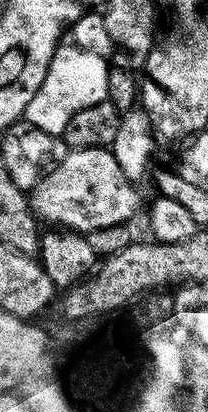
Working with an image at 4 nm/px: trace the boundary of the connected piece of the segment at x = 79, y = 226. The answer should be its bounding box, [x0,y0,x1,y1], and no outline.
[33,148,141,234]

